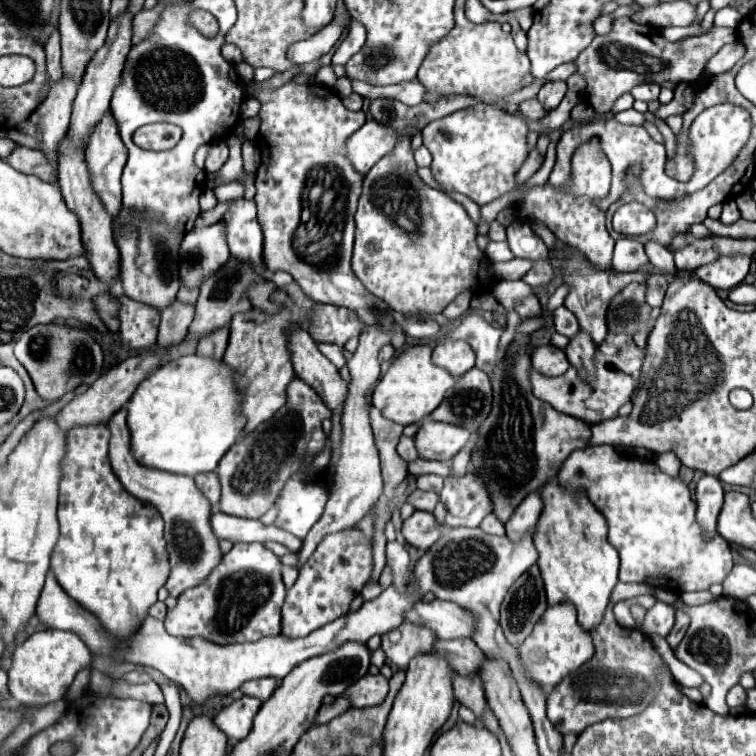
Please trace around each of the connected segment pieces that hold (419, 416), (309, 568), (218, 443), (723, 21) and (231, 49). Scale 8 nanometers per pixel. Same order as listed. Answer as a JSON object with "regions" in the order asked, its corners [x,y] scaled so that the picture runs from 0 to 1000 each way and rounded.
{"regions":[[[[561,456],[540,459],[529,472],[521,475],[516,488],[500,504],[492,520],[492,536],[503,541],[511,554],[524,557],[529,562],[556,560],[582,536],[587,520],[601,509],[601,499],[590,488],[577,485],[569,478],[569,470],[571,470],[569,459]]],[[[460,697],[431,708],[410,739],[399,747],[386,779],[381,779],[373,803],[373,837],[378,843],[405,843],[415,832],[458,813],[466,792],[487,771],[492,750],[492,718],[476,700]]],[[[243,470],[214,483],[183,509],[180,520],[169,530],[169,565],[175,575],[177,604],[193,618],[235,628],[257,631],[259,626],[283,623],[294,602],[312,586],[315,575],[323,570],[325,554],[317,546],[317,520],[320,517],[310,504],[310,491],[296,478],[265,470]]],[[[958,9],[958,12],[952,12],[952,15],[947,17],[944,33],[947,33],[947,36],[968,36],[968,38],[974,38],[974,36],[979,33],[979,28],[981,28],[981,20],[979,20],[974,12]]],[[[296,58],[292,70],[294,74],[306,83],[313,85],[321,81],[317,65],[308,58]]]]}

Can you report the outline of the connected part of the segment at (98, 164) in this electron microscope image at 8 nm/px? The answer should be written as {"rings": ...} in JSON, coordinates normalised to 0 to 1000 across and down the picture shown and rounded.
{"rings":[[[140,147],[135,152],[132,163],[119,176],[119,184],[114,192],[114,216],[116,216],[119,229],[122,229],[122,245],[124,245],[130,261],[135,263],[135,269],[140,271],[140,276],[148,287],[153,282],[159,282],[159,274],[161,274],[159,234],[161,234],[161,224],[167,218],[167,208],[169,208],[169,197],[164,194],[159,179],[156,179],[156,163],[153,163],[148,147]]]}

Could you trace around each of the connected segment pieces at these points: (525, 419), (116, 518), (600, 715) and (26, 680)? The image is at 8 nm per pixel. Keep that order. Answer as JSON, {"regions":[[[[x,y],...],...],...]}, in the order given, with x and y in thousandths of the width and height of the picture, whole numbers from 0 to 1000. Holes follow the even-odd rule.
{"regions":[[[[683,443],[667,475],[661,475],[661,483],[653,488],[653,536],[640,562],[635,562],[630,594],[622,610],[624,623],[646,642],[646,652],[651,652],[651,679],[656,679],[664,692],[672,689],[683,668],[688,668],[696,655],[712,649],[725,631],[735,631],[757,597],[780,589],[780,562],[730,541],[725,533],[704,522],[698,501],[701,483],[725,499],[743,496],[754,488],[743,462],[733,456],[714,456],[704,464],[698,443]]],[[[138,560],[95,565],[90,570],[90,599],[82,610],[77,668],[79,713],[69,729],[66,753],[82,779],[111,806],[124,811],[143,837],[167,845],[185,829],[196,806],[206,798],[206,784],[220,771],[225,750],[214,708],[217,689],[198,665],[172,655],[151,628],[143,607],[143,575],[146,567]]],[[[815,771],[807,787],[804,806],[788,832],[783,832],[783,845],[788,864],[780,874],[775,874],[767,885],[746,896],[741,906],[735,906],[725,919],[725,951],[735,959],[735,964],[746,972],[751,967],[770,970],[778,959],[799,954],[799,951],[828,951],[849,943],[868,922],[870,901],[868,890],[881,888],[884,880],[876,874],[870,861],[865,858],[857,840],[844,832],[828,832],[817,827],[812,819],[812,800],[817,795],[828,795],[833,790],[857,784],[860,774],[849,771]],[[854,776],[854,782],[849,782]],[[765,893],[765,896],[757,896]]],[[[74,832],[48,835],[16,864],[16,880],[11,888],[13,919],[29,933],[63,933],[79,927],[101,890],[114,885],[119,874],[122,864],[101,837]]]]}

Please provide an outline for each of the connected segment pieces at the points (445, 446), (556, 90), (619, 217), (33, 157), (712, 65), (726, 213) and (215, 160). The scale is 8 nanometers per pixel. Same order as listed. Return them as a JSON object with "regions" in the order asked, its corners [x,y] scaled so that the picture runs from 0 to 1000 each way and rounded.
{"regions":[[[[561,554],[548,578],[548,586],[558,607],[595,610],[619,586],[619,581],[622,581],[619,567]]],[[[730,107],[714,118],[712,131],[722,144],[733,144],[741,139],[746,126],[749,126],[749,107]]],[[[828,269],[812,282],[812,303],[823,311],[852,311],[865,303],[868,287],[847,269]]],[[[21,194],[13,208],[11,216],[34,231],[48,231],[53,237],[71,237],[74,234],[74,224],[66,218],[66,213],[61,210],[61,205],[56,200],[48,197],[37,197],[37,194]]],[[[979,54],[968,57],[968,60],[958,60],[934,86],[934,94],[942,99],[952,99],[966,94],[981,75],[984,75],[984,60]]],[[[971,263],[958,266],[958,276],[955,276],[955,287],[952,287],[952,292],[960,295],[960,298],[968,298],[968,295],[974,295],[976,290],[979,290],[979,279],[976,279]]],[[[283,189],[278,202],[275,202],[275,210],[272,210],[272,226],[288,226],[302,210],[302,194],[296,189]]]]}

